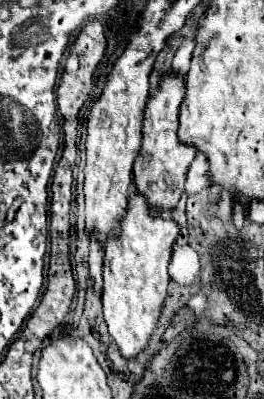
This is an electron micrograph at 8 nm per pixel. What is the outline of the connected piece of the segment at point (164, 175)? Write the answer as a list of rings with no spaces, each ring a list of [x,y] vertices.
[[[165,75],[159,83],[159,89],[155,91],[153,99],[149,99],[145,107],[145,121],[143,121],[143,145],[139,151],[139,157],[135,159],[133,167],[133,183],[139,195],[145,197],[149,203],[151,215],[165,215],[167,211],[175,209],[179,203],[179,197],[183,193],[183,183],[189,165],[195,159],[195,149],[181,145],[177,139],[177,127],[179,127],[179,107],[183,103],[185,95],[185,83],[181,75]]]

